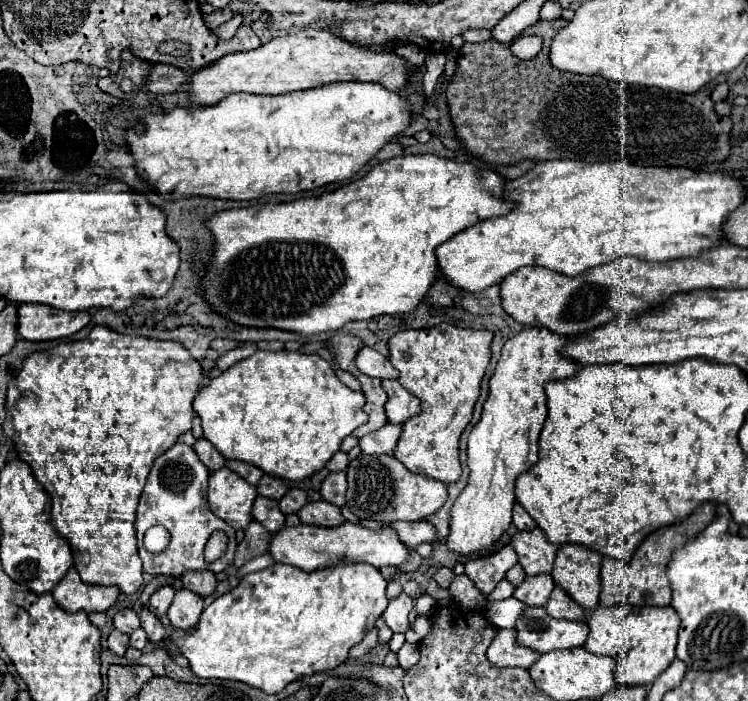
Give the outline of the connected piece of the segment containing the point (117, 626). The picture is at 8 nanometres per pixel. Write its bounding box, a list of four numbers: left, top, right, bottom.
[112,608,140,634]

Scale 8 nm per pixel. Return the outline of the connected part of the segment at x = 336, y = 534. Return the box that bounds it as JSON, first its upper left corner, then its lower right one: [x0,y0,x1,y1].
[268,522,412,572]

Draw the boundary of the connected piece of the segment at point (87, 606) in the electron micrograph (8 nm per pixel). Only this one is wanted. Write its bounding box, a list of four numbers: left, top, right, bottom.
[52,568,120,612]

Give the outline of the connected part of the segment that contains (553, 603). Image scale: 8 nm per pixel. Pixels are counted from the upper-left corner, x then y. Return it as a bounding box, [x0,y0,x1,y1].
[546,588,586,620]

